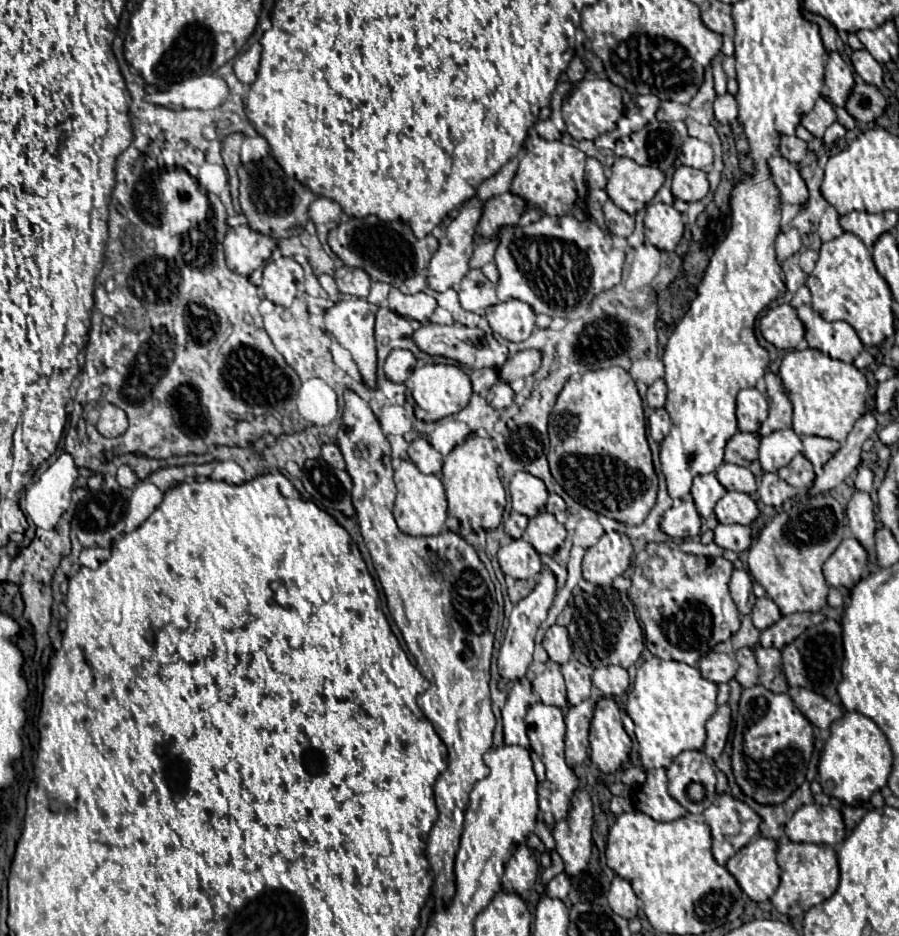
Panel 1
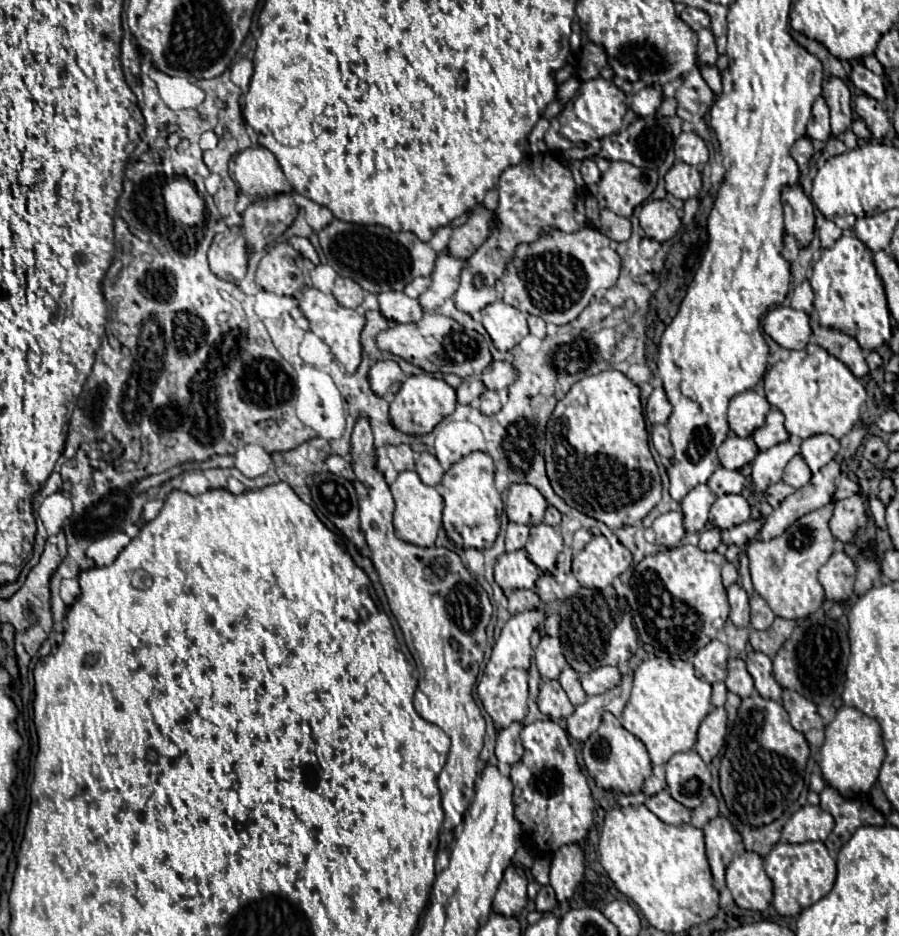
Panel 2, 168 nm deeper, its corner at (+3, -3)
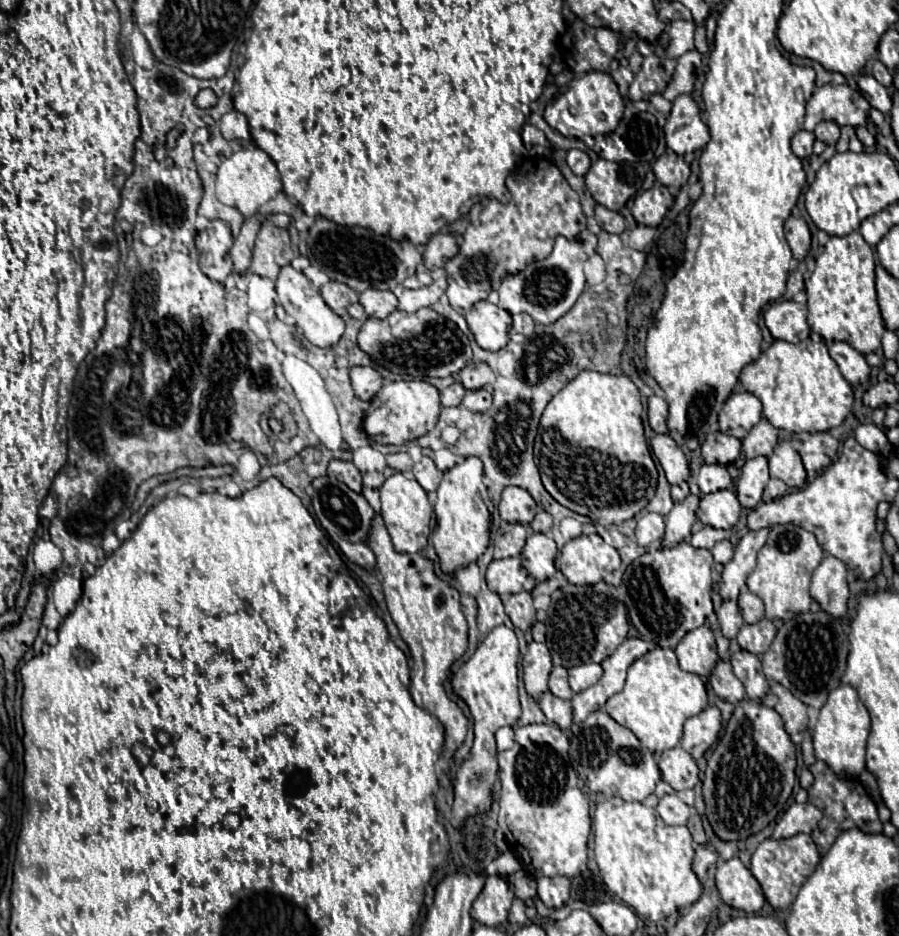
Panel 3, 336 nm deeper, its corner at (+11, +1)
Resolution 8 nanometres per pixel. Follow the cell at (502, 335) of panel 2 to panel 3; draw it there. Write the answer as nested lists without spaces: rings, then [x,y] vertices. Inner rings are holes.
[[[478,301],[466,313],[468,327],[482,349],[498,351],[508,343],[508,329],[512,325],[512,317],[502,307],[490,301]]]

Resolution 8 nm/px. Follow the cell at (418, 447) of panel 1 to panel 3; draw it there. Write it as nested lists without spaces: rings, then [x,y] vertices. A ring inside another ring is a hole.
[[[422,457],[422,461],[418,461],[412,471],[416,475],[416,481],[424,487],[424,491],[428,491],[428,493],[436,491],[436,487],[440,485],[442,473],[436,469],[436,465],[430,457]]]

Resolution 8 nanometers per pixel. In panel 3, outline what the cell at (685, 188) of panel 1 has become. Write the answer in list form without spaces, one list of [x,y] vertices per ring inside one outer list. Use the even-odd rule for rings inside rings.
[[[670,149],[662,157],[658,157],[652,169],[656,179],[666,187],[682,187],[690,177],[690,167],[686,165],[686,161]]]

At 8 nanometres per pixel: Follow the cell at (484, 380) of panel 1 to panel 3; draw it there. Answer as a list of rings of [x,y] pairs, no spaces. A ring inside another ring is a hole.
[[[454,381],[450,387],[446,387],[442,393],[440,393],[440,403],[442,407],[456,407],[462,403],[462,397],[464,397],[466,389],[462,387],[460,381]]]

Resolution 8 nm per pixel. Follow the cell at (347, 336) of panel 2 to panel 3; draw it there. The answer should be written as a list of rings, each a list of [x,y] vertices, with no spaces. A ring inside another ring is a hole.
[[[284,265],[276,279],[276,293],[278,293],[280,305],[294,319],[296,327],[302,331],[302,335],[310,343],[314,343],[318,347],[330,347],[330,345],[338,343],[338,339],[344,333],[344,321],[324,303],[324,299],[320,297],[320,289],[302,271],[296,271],[292,265]]]

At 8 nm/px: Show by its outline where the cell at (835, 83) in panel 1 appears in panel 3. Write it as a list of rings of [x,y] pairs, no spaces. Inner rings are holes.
[[[822,121],[816,125],[814,135],[826,145],[836,145],[836,141],[840,139],[840,127],[834,121]]]

